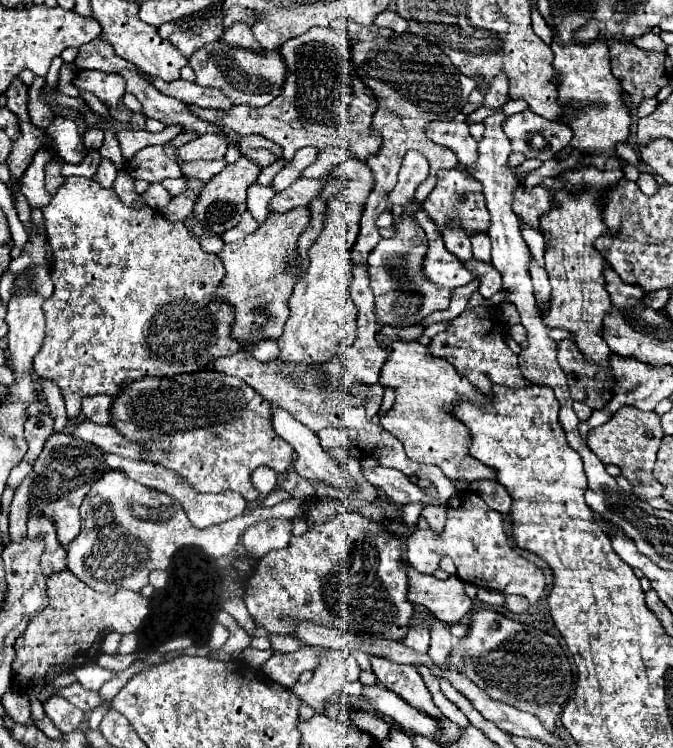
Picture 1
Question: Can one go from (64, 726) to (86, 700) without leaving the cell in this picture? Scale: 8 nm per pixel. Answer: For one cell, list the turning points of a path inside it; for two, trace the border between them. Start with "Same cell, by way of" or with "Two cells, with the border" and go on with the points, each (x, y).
Two cells, with the border (51, 696), (64, 697), (64, 699), (67, 699), (70, 703), (72, 703), (72, 705), (75, 705), (78, 709), (81, 709), (83, 712), (87, 714)

